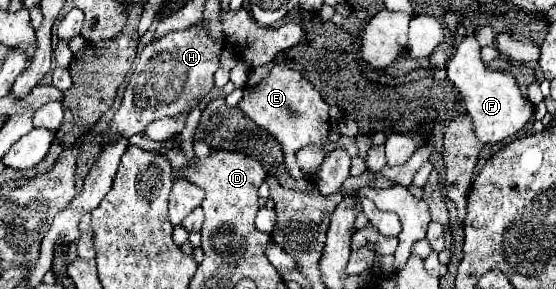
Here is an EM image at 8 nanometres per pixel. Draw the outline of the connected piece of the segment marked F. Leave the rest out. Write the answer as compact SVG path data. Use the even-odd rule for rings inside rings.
M468 37L460 43L456 53L446 63L448 79L459 93L463 94L468 115L474 121L474 131L482 143L498 143L506 137L516 135L532 117L532 103L522 97L514 77L504 71L488 69L480 59L480 45L474 37Z

